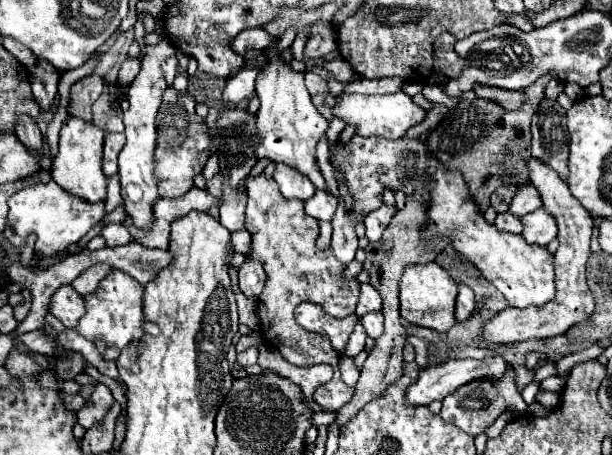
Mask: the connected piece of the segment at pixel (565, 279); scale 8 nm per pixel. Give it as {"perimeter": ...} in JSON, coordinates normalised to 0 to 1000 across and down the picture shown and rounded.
{"perimeter":[[[876,345],[863,349],[863,380],[866,380],[866,402],[876,407],[889,459],[902,468],[902,477],[912,490],[912,530],[915,543],[905,556],[905,582],[908,582],[908,657],[895,670],[886,675],[830,675],[817,688],[810,688],[801,705],[788,710],[784,719],[784,745],[791,754],[850,754],[863,745],[892,745],[905,736],[925,732],[935,714],[954,705],[967,684],[971,684],[971,657],[967,644],[958,626],[958,574],[964,565],[964,521],[971,503],[971,481],[967,473],[935,433],[928,407],[912,389],[912,380],[899,367],[889,363],[886,354],[876,354]]]}

